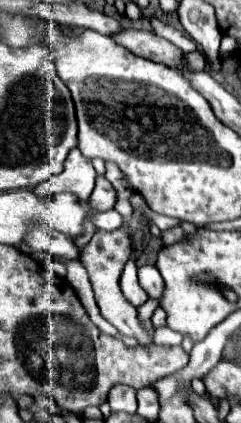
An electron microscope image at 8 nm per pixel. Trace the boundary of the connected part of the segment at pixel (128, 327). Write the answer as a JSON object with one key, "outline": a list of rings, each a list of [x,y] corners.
{"outline":[[[122,229],[120,231],[96,231],[96,235],[92,237],[92,241],[86,245],[86,249],[82,253],[82,265],[88,269],[90,283],[96,293],[96,303],[100,307],[102,317],[108,323],[112,323],[122,335],[136,337],[142,347],[150,347],[154,343],[152,343],[152,337],[148,335],[148,331],[138,321],[138,309],[120,291],[120,275],[124,271],[124,265],[126,265],[130,253],[132,253],[130,237],[126,235],[126,231],[122,231]]]}

